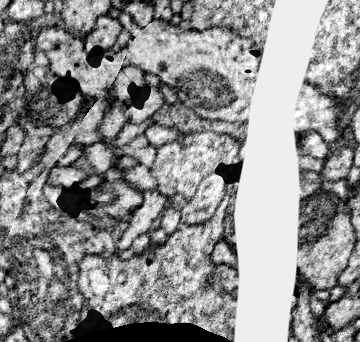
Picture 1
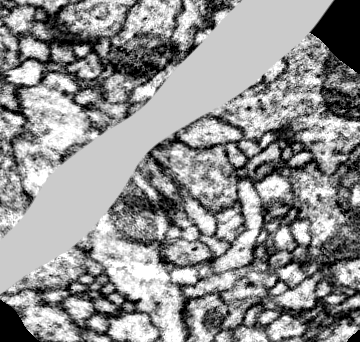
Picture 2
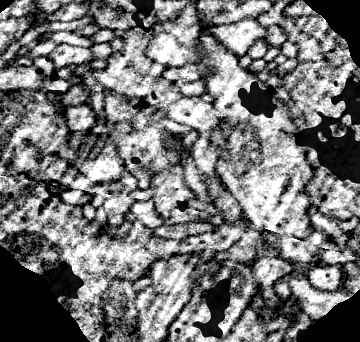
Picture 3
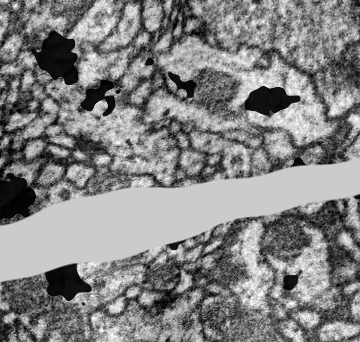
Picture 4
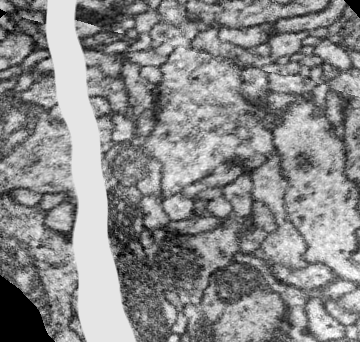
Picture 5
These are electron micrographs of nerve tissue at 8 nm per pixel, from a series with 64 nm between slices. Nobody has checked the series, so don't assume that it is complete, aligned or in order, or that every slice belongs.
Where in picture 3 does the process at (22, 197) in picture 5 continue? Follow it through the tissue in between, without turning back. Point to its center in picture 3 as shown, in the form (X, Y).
(70, 197)

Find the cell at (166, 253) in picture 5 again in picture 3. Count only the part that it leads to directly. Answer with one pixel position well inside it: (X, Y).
(159, 305)

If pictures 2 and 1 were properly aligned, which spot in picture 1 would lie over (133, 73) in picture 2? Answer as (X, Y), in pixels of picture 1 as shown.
(310, 197)

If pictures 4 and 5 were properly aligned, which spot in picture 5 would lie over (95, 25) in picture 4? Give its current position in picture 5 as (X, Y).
(237, 11)

